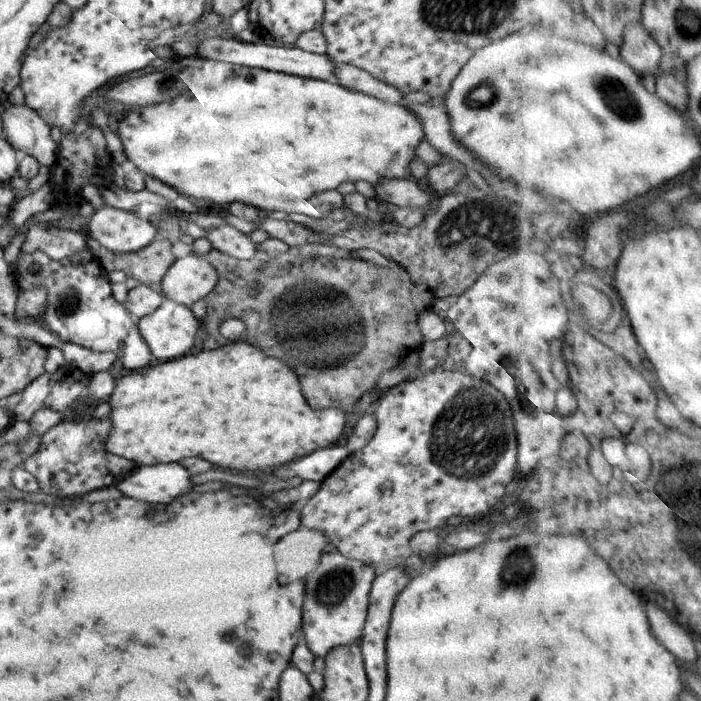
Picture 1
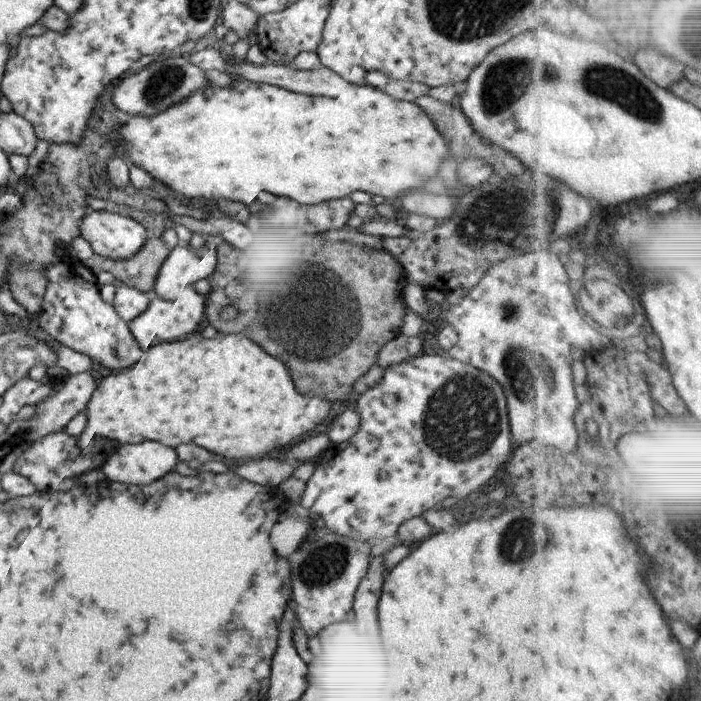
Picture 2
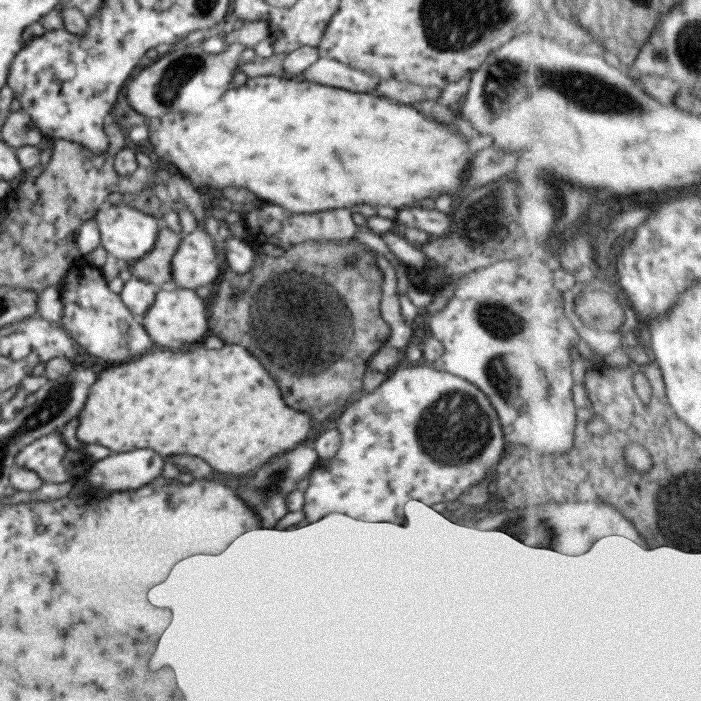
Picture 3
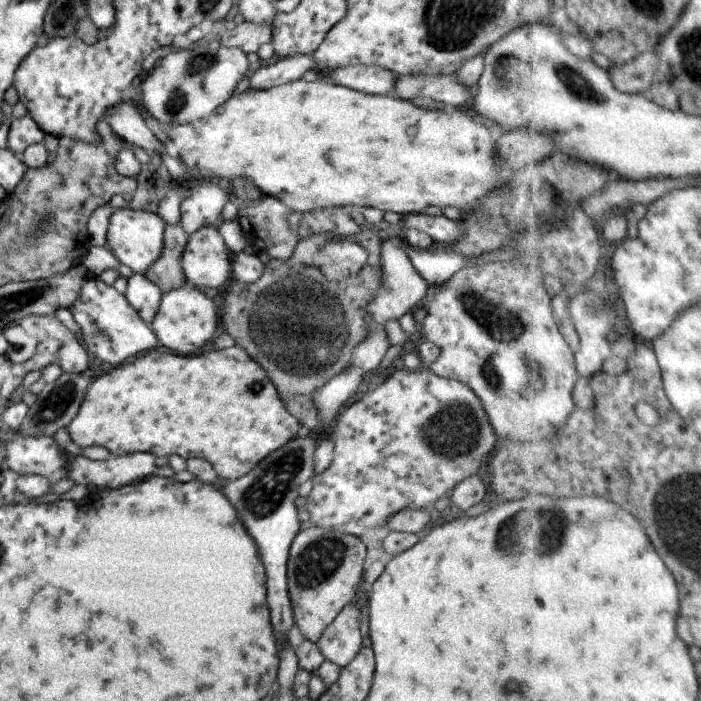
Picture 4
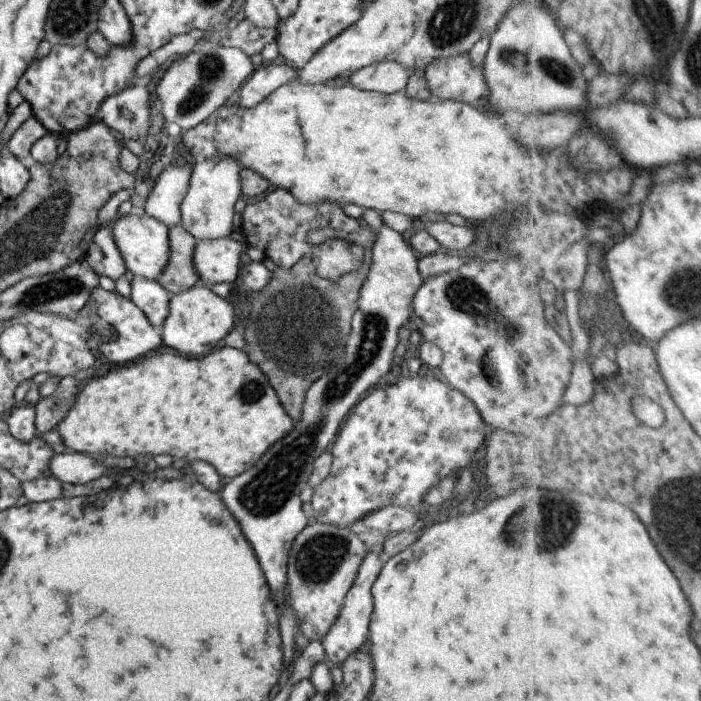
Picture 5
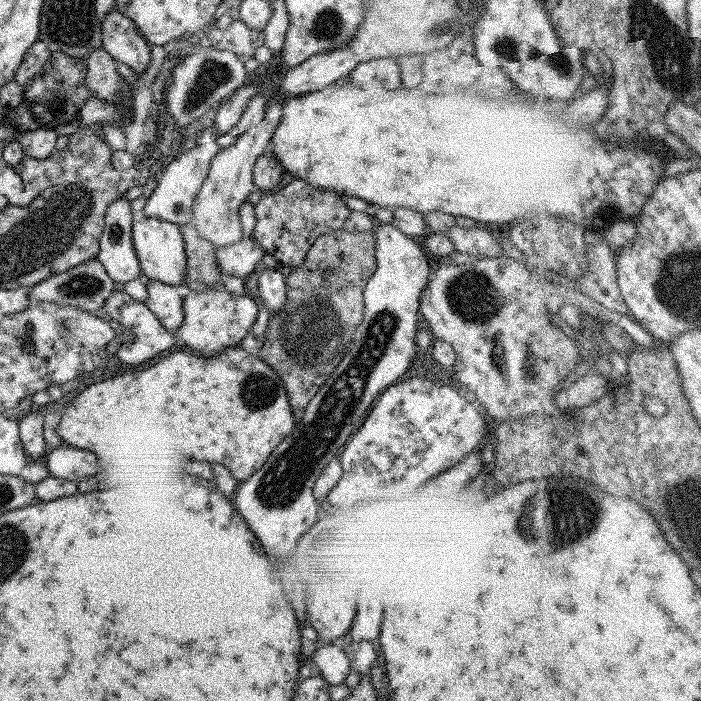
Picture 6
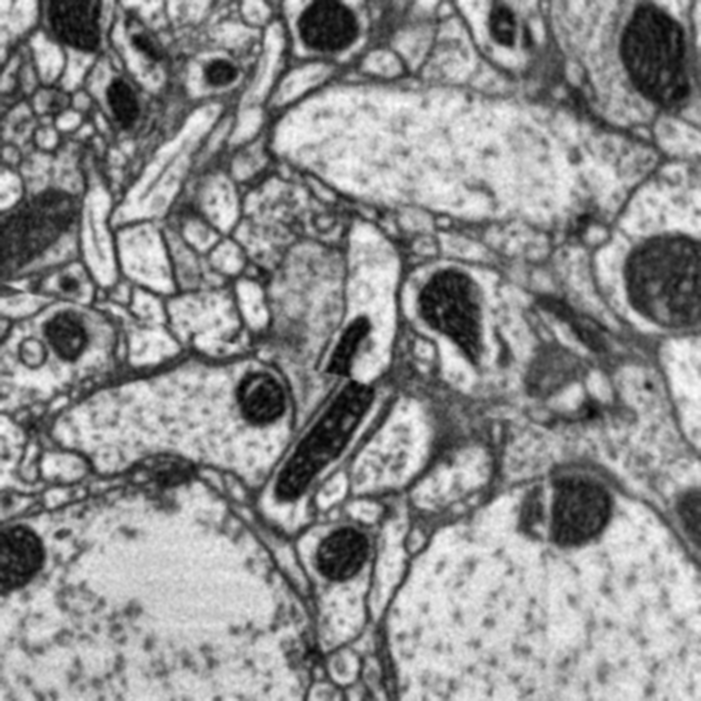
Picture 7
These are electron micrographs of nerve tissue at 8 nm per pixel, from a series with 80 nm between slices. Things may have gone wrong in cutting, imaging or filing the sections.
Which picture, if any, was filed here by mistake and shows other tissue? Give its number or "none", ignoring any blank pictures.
none

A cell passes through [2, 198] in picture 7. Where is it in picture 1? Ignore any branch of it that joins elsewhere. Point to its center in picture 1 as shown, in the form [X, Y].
[0, 159]

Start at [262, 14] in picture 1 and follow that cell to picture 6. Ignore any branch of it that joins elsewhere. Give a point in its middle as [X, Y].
[319, 20]

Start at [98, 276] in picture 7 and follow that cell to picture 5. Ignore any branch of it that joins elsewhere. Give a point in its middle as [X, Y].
[102, 257]

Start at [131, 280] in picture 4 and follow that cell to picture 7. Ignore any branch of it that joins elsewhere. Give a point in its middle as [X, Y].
[149, 309]

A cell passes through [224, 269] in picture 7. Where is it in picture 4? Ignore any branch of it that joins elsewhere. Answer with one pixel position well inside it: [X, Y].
[205, 260]

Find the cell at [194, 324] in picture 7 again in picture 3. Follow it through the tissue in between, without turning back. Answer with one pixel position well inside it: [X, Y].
[176, 320]

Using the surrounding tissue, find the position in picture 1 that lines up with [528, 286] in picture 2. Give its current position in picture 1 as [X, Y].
[513, 285]

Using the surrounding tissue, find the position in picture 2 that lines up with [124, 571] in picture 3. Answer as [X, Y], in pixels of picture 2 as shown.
[129, 563]

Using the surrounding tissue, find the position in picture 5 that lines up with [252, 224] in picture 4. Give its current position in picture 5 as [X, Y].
[252, 224]

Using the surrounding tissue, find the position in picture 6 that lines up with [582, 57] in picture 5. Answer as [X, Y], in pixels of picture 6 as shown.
[591, 55]

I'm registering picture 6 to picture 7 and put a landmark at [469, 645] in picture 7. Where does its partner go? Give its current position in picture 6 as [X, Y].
[465, 640]

